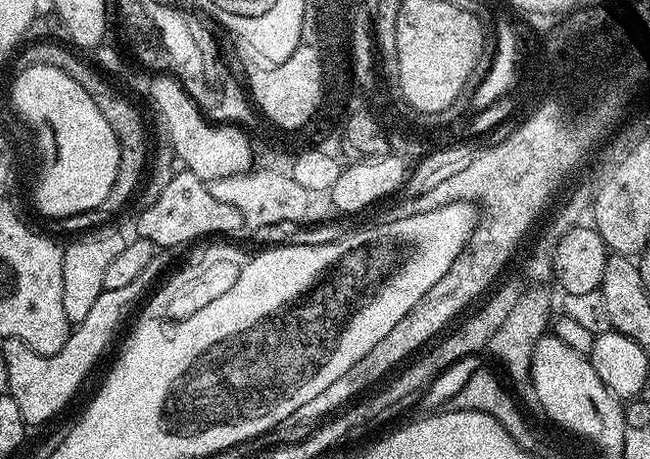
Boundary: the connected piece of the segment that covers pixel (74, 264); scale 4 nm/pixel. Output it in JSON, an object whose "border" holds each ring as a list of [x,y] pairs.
{"border":[[[105,222],[86,232],[79,233],[69,244],[63,245],[62,254],[62,310],[66,310],[69,325],[81,324],[90,314],[94,302],[98,302],[98,294],[105,290],[104,277],[110,262],[124,249],[126,236],[116,228],[111,228],[111,223]]]}

